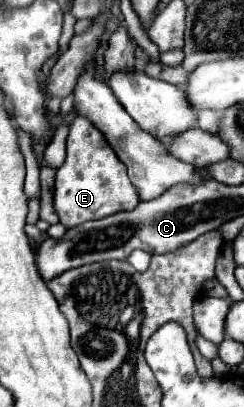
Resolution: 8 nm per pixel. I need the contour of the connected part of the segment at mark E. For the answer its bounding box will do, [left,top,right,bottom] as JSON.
[53,117,139,229]

